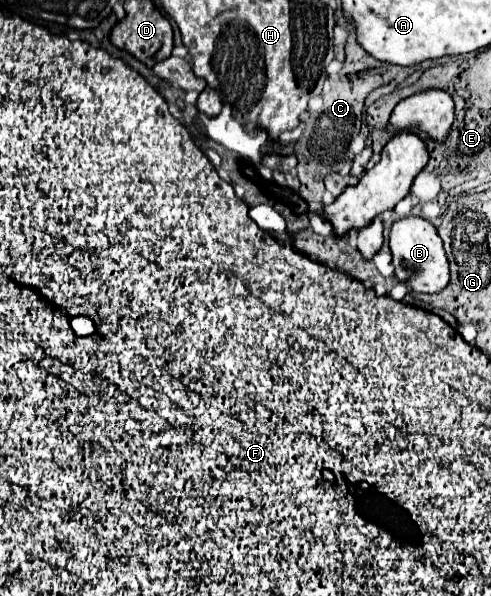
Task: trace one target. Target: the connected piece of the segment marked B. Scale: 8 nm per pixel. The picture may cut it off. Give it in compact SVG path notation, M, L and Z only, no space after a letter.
M416 216L396 220L390 228L390 250L392 250L392 264L396 268L396 278L408 284L414 292L434 294L448 286L450 270L446 252L436 228L428 220Z

